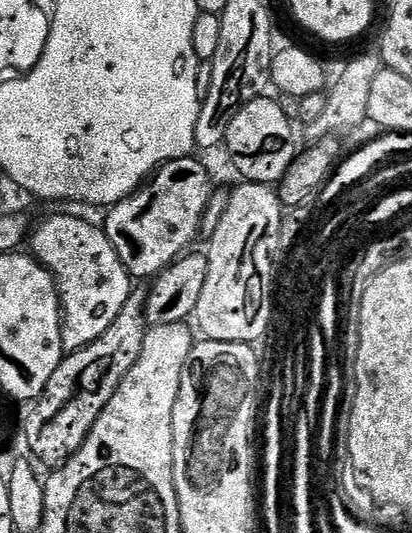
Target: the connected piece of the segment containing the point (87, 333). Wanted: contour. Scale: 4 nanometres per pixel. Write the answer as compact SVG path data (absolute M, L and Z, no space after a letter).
M54 213L33 226L28 245L35 259L53 273L58 285L58 298L62 300L63 350L72 354L96 343L116 323L116 315L128 303L132 288L130 273L116 247L112 247L105 228L98 226L97 229L92 222L70 213Z

